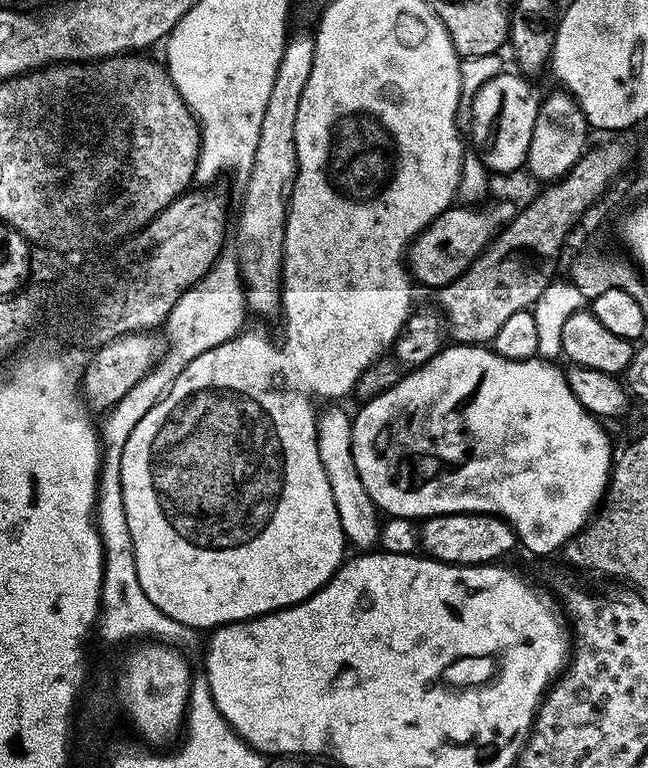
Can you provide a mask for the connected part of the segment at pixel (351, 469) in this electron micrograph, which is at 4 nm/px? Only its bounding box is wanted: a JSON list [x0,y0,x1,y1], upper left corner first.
[316,408,382,550]

